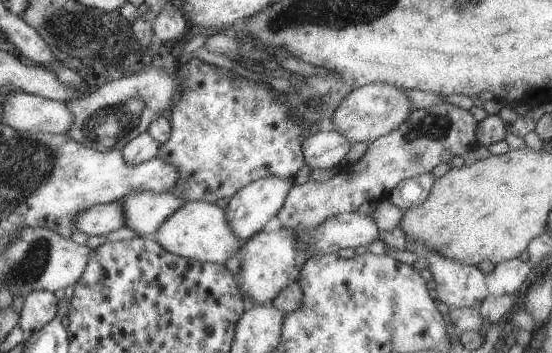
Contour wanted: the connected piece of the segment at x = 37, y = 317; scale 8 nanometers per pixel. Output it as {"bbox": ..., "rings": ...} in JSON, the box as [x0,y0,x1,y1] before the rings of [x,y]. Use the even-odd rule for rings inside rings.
{"bbox":[19,290,57,335],"rings":[[[34,290],[24,297],[20,308],[19,322],[24,335],[42,329],[50,320],[54,319],[57,300],[51,291]]]}

